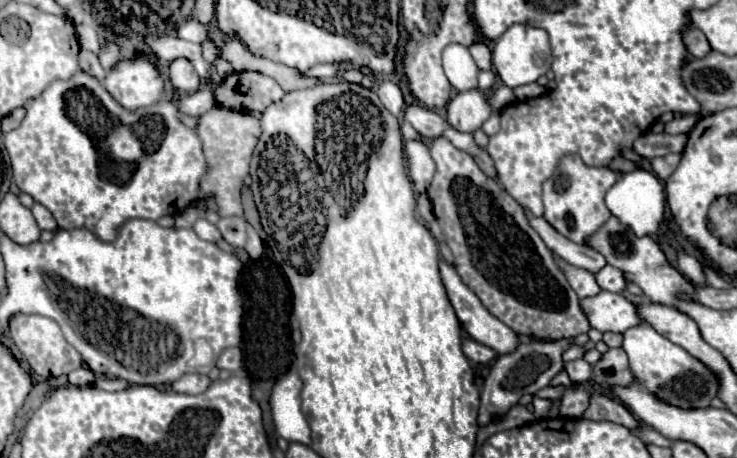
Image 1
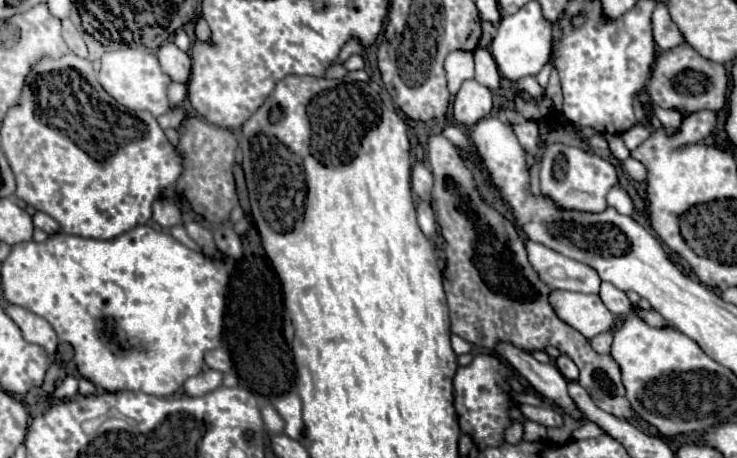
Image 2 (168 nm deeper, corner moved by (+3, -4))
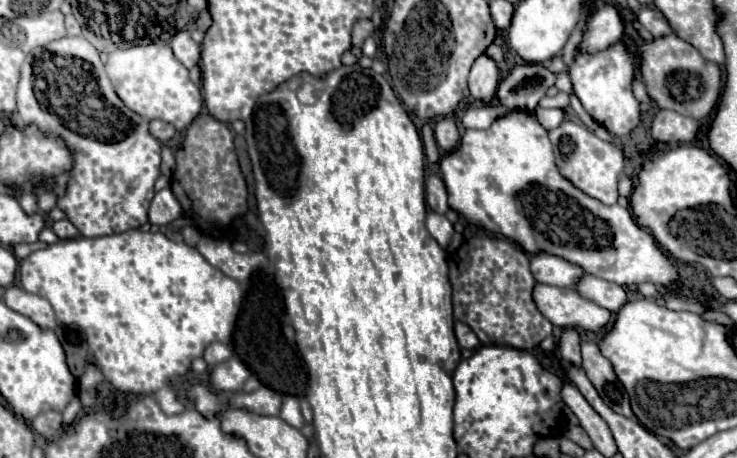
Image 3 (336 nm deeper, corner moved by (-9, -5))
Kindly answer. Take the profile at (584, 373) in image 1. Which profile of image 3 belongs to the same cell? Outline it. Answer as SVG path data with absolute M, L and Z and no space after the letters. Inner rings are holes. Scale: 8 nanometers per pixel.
M564 329L558 339L558 345L566 363L580 365L580 335L576 329Z

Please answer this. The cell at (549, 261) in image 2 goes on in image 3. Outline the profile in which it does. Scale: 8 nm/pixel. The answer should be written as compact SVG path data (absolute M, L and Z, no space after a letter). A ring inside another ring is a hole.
M538 253L530 257L530 269L536 279L536 283L546 283L554 287L574 287L578 277L582 277L582 269L556 257Z

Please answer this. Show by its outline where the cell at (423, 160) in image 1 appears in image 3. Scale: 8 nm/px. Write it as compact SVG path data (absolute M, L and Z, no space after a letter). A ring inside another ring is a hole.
M430 175L426 179L426 201L432 211L436 213L448 213L448 193L444 189L444 183L438 175Z

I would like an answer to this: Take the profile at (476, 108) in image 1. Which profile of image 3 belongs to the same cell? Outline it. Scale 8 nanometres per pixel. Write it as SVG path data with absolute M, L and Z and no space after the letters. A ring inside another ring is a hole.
M486 53L480 55L472 69L470 69L470 77L468 77L468 89L470 95L478 101L492 101L496 87L498 87L498 65L492 57L488 57Z

